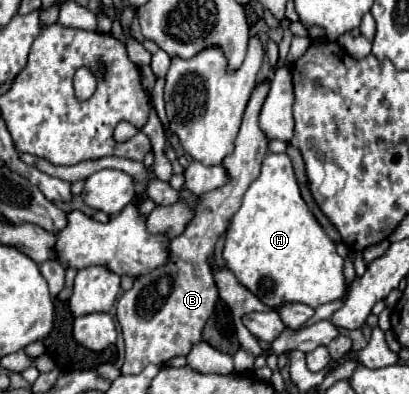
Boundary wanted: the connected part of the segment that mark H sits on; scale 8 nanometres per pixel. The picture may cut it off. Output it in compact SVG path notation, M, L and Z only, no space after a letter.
M269 153L263 159L261 175L231 219L223 259L237 281L273 309L287 303L319 307L345 295L343 257L305 205L287 153Z

